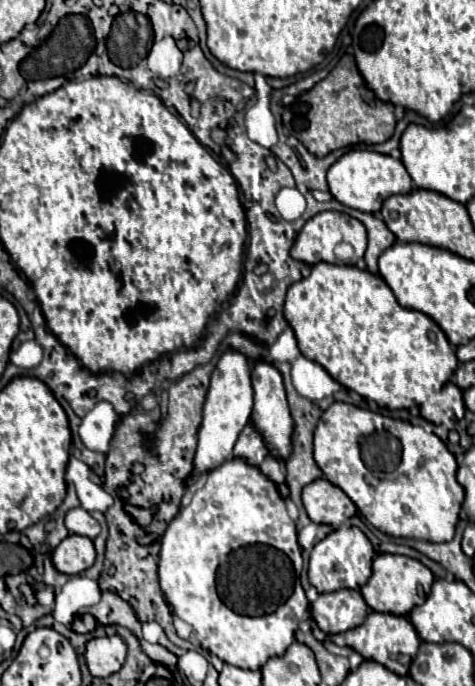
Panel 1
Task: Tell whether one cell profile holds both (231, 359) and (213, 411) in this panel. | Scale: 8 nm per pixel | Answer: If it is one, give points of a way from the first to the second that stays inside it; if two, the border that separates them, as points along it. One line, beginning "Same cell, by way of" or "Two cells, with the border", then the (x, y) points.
Same cell, by way of (228, 386)

